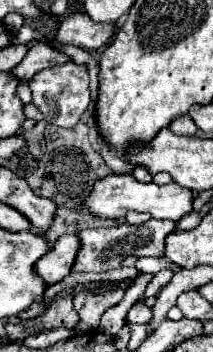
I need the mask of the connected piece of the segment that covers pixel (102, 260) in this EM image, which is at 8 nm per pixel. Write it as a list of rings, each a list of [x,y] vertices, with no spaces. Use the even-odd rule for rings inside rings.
[[[147,221],[143,225],[115,225],[115,227],[101,227],[101,229],[85,229],[79,231],[77,237],[81,241],[81,249],[77,251],[75,263],[71,267],[71,273],[105,273],[109,269],[119,269],[123,267],[123,261],[129,255],[137,257],[157,257],[163,253],[165,237],[173,231],[175,223],[173,221]],[[97,263],[97,265],[95,265]]]

